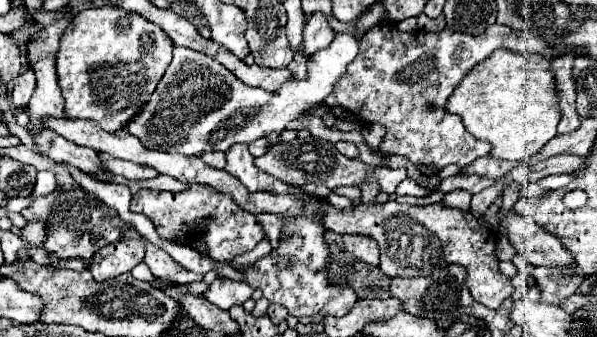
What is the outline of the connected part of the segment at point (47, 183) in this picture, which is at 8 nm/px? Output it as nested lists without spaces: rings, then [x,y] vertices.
[[[42,170],[42,172],[38,172],[38,180],[36,180],[36,186],[34,186],[34,194],[32,196],[48,194],[54,188],[56,188],[56,176],[54,176],[54,172]]]

